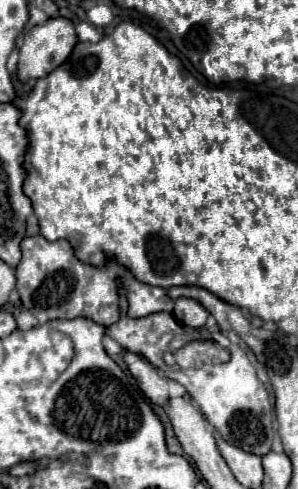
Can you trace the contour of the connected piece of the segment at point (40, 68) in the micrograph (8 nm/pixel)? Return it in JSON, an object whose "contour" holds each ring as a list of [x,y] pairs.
{"contour":[[[64,17],[50,19],[46,25],[36,25],[24,35],[18,59],[18,79],[28,83],[30,79],[46,77],[72,53],[78,43],[72,21]]]}

